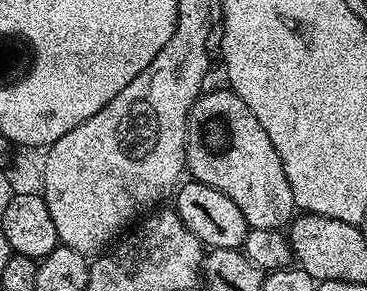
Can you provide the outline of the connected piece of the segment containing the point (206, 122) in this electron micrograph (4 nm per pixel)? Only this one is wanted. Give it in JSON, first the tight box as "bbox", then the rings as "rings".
{"bbox":[185,90,296,228],"rings":[[[207,90],[192,105],[186,128],[185,170],[191,180],[212,185],[229,197],[244,213],[247,228],[285,228],[294,218],[296,208],[292,185],[284,177],[284,165],[252,109],[248,109],[237,90],[225,90]]]}

